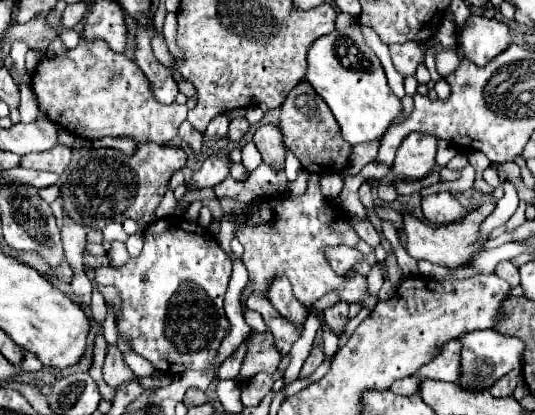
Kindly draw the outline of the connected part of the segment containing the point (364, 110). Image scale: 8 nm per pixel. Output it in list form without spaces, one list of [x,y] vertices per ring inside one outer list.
[[[355,26],[333,30],[309,46],[305,82],[309,82],[327,102],[349,144],[381,138],[391,120],[401,112],[401,100],[387,86],[377,56],[365,46],[363,36]]]

